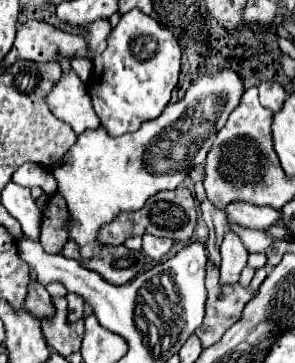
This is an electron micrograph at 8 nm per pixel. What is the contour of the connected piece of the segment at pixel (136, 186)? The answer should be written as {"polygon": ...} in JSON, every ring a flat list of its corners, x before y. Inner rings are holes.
{"polygon":[[224,69,216,75,204,75,180,101,166,105,160,117,146,121,134,133,112,137,100,125,78,135,76,145,52,165,52,173,70,211,70,239,80,245,84,259,102,249,96,241,102,225,122,211,140,209,156,191,176,189,194,165,206,161,216,133,226,125,232,109,240,105,242,93,242,79,232,69]]}

